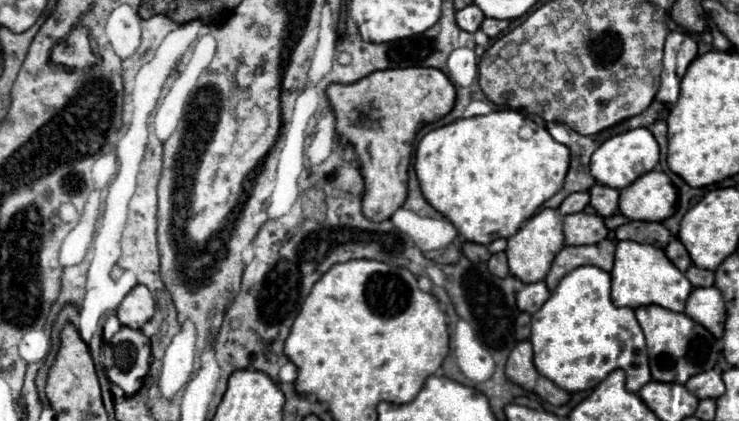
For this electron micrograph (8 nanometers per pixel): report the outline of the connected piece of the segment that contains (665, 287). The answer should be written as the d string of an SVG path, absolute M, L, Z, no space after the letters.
M631 240L617 242L615 250L615 268L611 270L613 288L611 288L611 300L615 306L629 306L639 308L647 304L657 304L673 312L683 312L687 296L691 294L693 286L685 278L683 272L677 270L665 256L661 248L655 248L651 244L639 244Z

